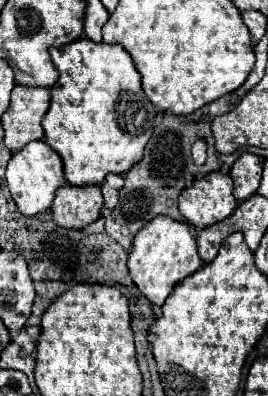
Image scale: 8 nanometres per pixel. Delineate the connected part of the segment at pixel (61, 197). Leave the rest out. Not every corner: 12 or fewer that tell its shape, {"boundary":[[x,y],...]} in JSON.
{"boundary":[[61,185],[51,213],[83,229],[101,215],[99,185]]}

